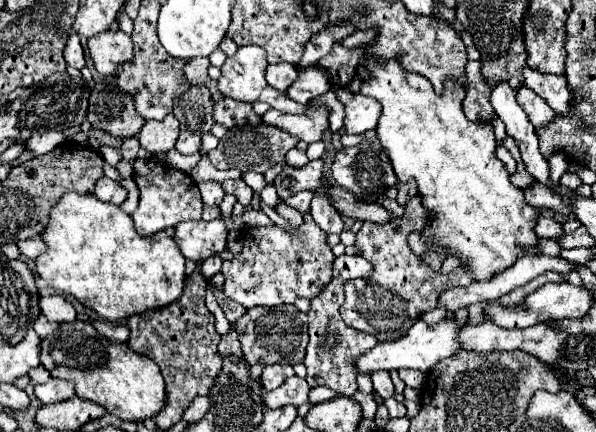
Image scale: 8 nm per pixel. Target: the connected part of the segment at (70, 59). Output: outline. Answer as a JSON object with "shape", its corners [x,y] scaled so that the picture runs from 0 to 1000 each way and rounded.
{"shape":[[[128,74],[117,79],[114,97],[111,97],[111,111],[107,111],[107,134],[114,144],[114,153],[121,157],[131,157],[138,162],[144,153],[144,139],[141,139],[141,116],[134,106],[134,83]]]}

